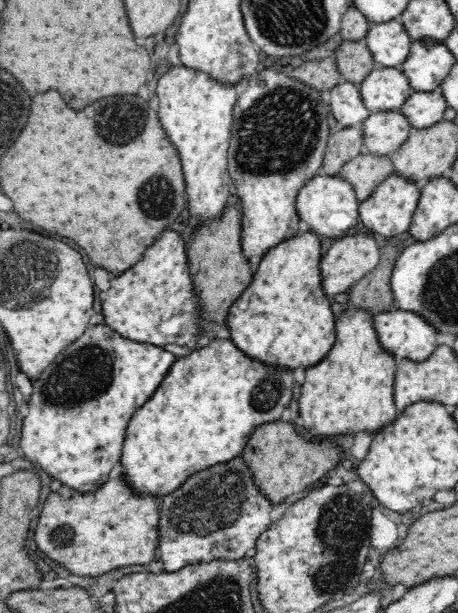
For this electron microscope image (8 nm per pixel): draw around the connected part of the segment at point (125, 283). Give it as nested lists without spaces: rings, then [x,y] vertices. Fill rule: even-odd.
[[[164,232],[150,248],[144,252],[144,258],[126,270],[122,276],[114,278],[110,290],[100,292],[101,314],[104,323],[115,330],[120,336],[134,342],[147,342],[159,346],[177,357],[184,357],[196,348],[201,347],[203,338],[199,320],[201,319],[201,306],[193,291],[193,282],[189,271],[187,249],[182,237],[176,232]]]

